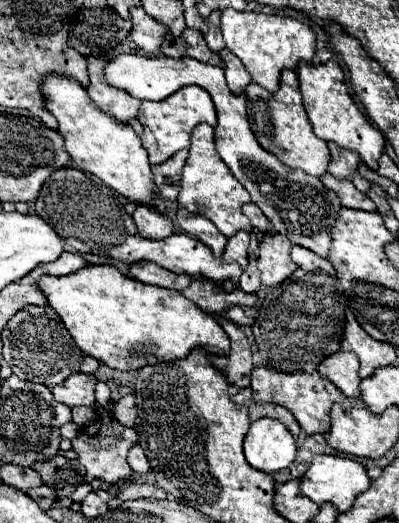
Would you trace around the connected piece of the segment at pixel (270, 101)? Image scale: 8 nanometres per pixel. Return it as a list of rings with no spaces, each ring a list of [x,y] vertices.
[[[293,69],[283,71],[281,85],[275,93],[259,87],[257,83],[249,83],[249,87],[245,87],[245,95],[247,95],[247,119],[251,123],[251,131],[255,133],[259,145],[265,151],[277,155],[277,159],[281,163],[285,163],[287,167],[303,169],[309,175],[319,177],[319,175],[327,173],[329,147],[323,139],[319,139],[311,131],[311,123],[307,119],[303,103],[301,103],[297,73]]]

